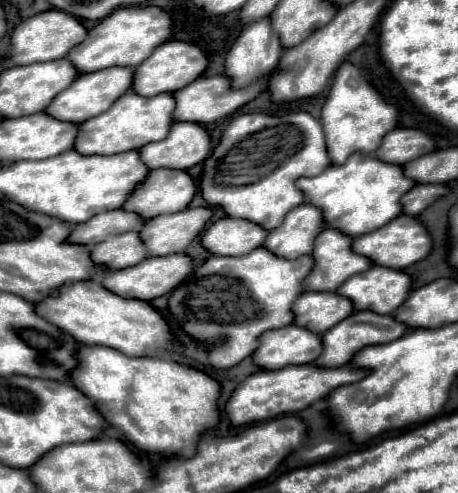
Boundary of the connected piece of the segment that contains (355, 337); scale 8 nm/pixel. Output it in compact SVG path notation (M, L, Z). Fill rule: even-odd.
M356 312L350 314L348 318L344 318L342 322L338 322L336 326L332 326L330 330L326 330L320 340L322 340L322 354L314 360L314 364L322 364L322 368L340 368L346 366L346 362L364 346L372 346L372 344L386 344L390 340L398 340L400 336L404 336L408 330L408 326L404 326L402 322L396 322L392 316L380 316L374 312Z

